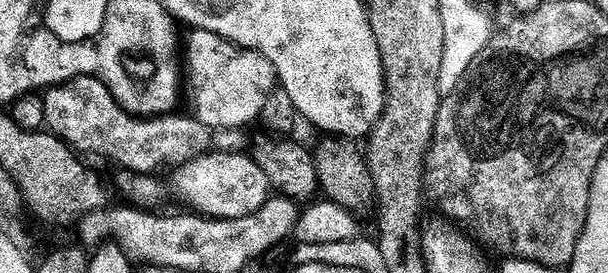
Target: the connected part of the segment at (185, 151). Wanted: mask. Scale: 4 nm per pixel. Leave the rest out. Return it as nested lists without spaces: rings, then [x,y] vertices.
[[[174,114],[168,116],[154,115],[147,122],[147,170],[158,173],[162,166],[171,166],[174,162],[183,162],[177,165],[172,174],[169,186],[172,193],[187,206],[188,209],[205,217],[223,219],[239,219],[255,215],[271,197],[271,178],[267,169],[258,159],[252,155],[239,154],[237,152],[209,152],[191,158],[197,142],[201,142],[207,136],[206,126],[188,120],[185,117],[177,117]]]

